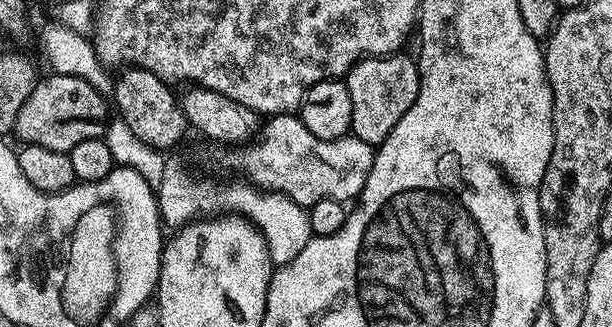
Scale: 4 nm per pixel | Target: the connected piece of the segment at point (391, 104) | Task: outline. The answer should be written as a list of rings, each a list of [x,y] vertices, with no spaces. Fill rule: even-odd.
[[[404,54],[370,55],[357,59],[349,69],[346,82],[350,89],[351,134],[355,138],[373,145],[386,141],[390,129],[402,121],[402,113],[414,105],[420,88],[420,71],[416,59]]]

